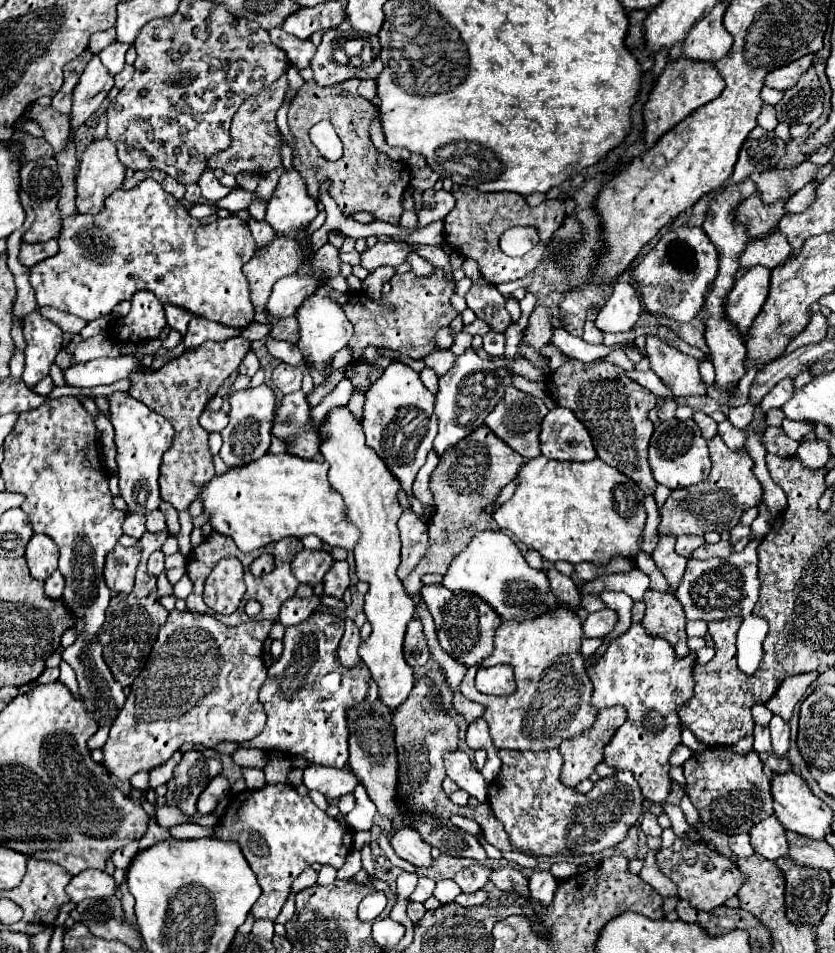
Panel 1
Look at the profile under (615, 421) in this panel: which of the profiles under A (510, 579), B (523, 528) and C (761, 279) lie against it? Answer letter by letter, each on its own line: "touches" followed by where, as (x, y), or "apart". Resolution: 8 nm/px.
A: apart
B: touches (623, 473)
C: apart

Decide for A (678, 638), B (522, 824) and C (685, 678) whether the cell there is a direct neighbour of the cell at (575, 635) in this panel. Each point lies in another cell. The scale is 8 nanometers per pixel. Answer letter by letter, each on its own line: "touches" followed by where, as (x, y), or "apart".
A: apart
B: touches (527, 750)
C: touches (592, 688)

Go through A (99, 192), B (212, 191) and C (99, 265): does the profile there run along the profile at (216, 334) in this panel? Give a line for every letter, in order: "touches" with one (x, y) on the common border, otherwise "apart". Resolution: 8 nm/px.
A: apart
B: apart
C: touches (217, 322)

